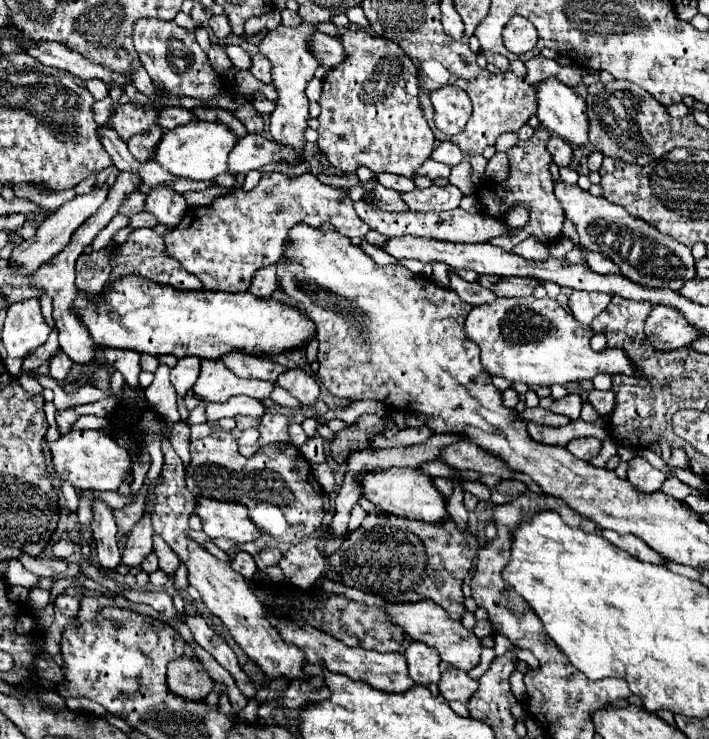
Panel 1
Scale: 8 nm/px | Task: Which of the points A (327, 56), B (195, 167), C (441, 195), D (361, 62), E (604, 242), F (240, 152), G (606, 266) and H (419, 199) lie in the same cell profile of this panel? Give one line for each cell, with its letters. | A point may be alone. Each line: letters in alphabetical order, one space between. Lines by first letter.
A
B
C H
D
E
F
G

